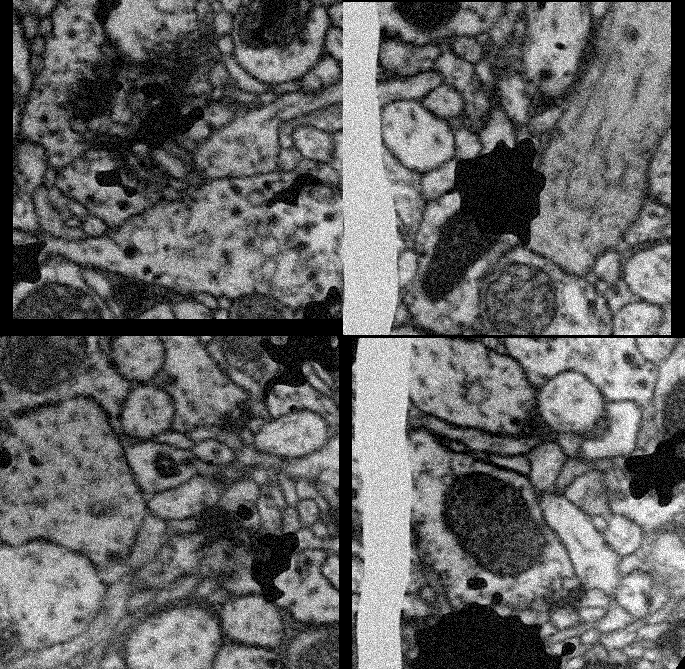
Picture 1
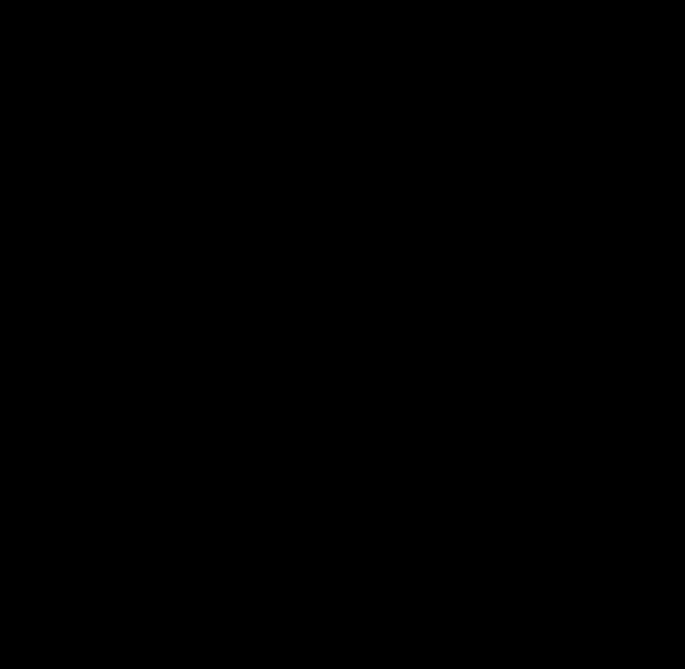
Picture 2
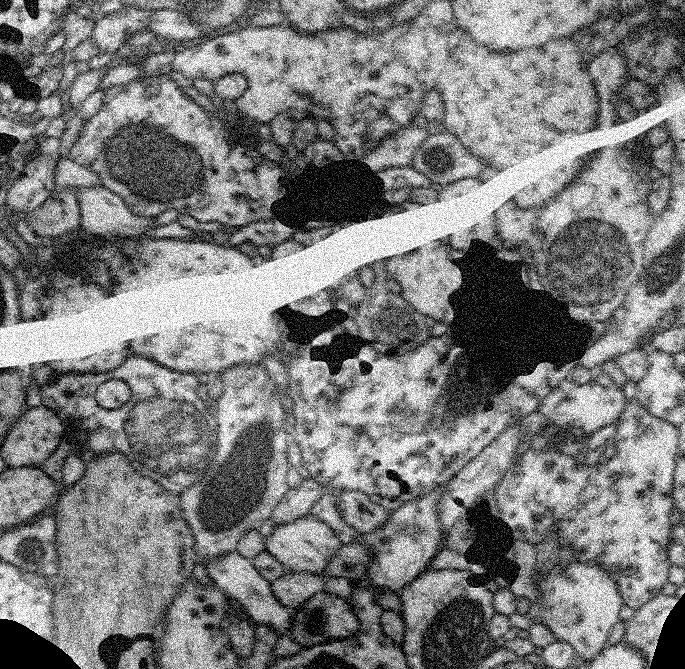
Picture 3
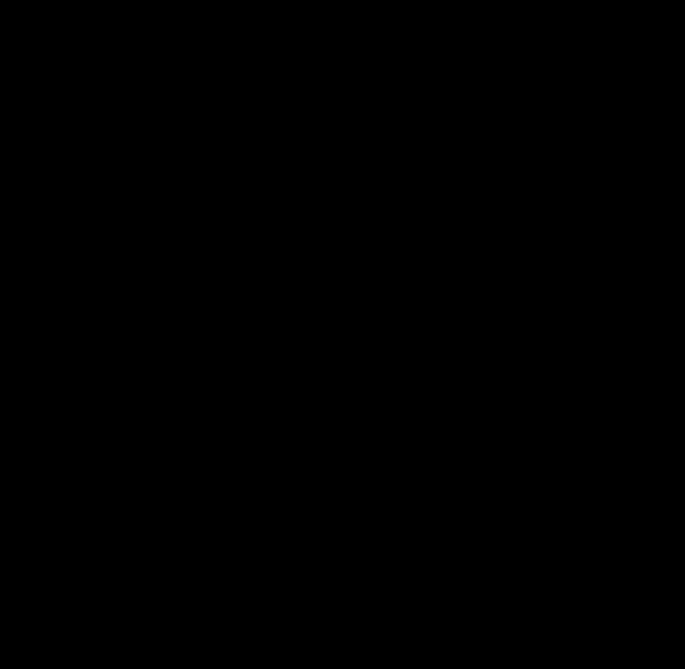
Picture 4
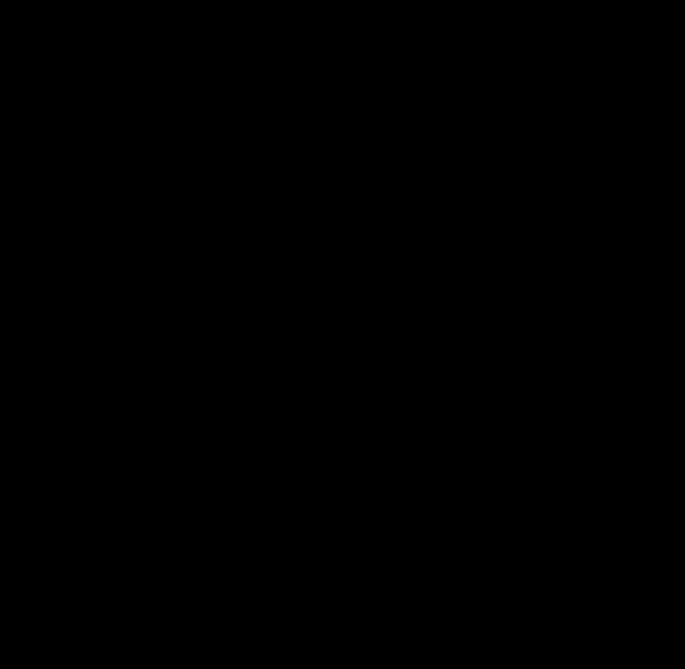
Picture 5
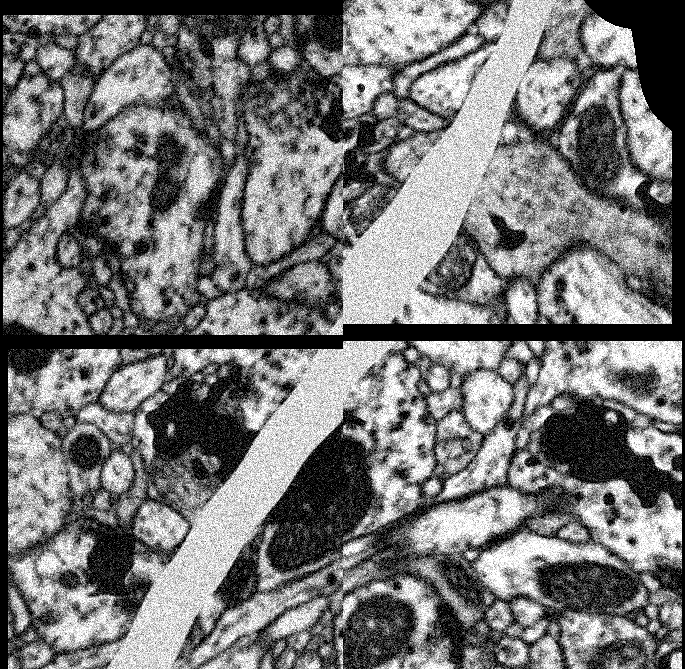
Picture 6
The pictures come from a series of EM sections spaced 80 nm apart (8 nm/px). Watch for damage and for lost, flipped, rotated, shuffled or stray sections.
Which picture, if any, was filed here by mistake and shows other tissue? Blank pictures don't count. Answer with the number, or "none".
none

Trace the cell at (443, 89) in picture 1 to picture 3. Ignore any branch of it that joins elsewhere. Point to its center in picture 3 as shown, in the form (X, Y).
(291, 592)

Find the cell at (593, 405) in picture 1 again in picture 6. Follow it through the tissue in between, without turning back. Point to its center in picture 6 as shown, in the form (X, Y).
(352, 90)

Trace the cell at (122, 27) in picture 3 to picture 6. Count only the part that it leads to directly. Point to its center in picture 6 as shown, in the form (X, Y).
(31, 109)

